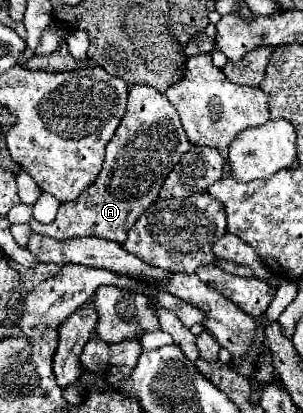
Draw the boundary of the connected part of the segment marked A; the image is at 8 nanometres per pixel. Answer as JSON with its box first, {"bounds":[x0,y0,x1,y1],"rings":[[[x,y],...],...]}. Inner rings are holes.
{"bounds":[30,85,190,243],"rings":[[[132,85],[128,91],[126,115],[106,145],[104,167],[96,181],[84,189],[76,201],[62,203],[52,223],[44,225],[30,221],[30,229],[54,237],[56,241],[88,235],[124,243],[128,229],[134,227],[138,217],[158,199],[164,179],[188,149],[190,141],[180,125],[176,109],[164,93],[158,93],[148,85]]]}

